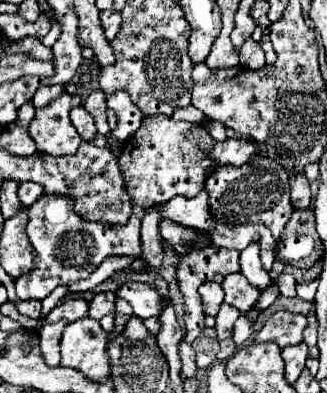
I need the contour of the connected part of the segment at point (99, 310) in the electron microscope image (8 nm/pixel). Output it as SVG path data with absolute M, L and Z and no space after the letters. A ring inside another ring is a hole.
M100 292L93 298L92 303L89 303L90 311L88 315L92 319L102 319L104 315L116 313L116 295L113 292Z

